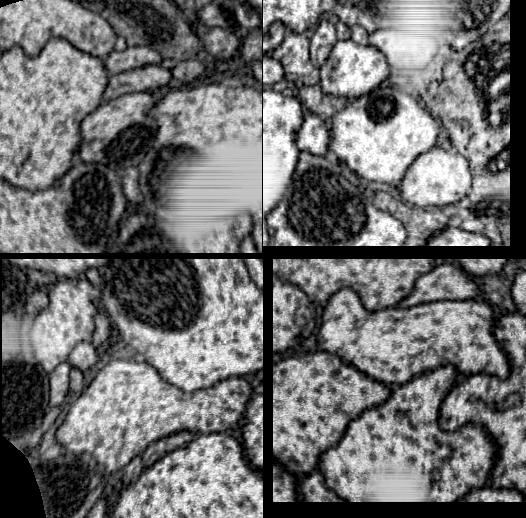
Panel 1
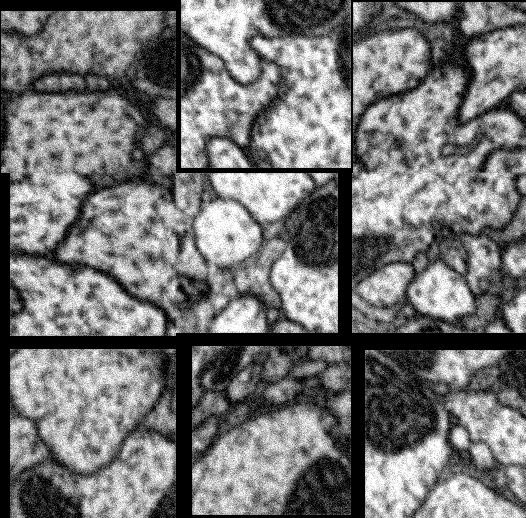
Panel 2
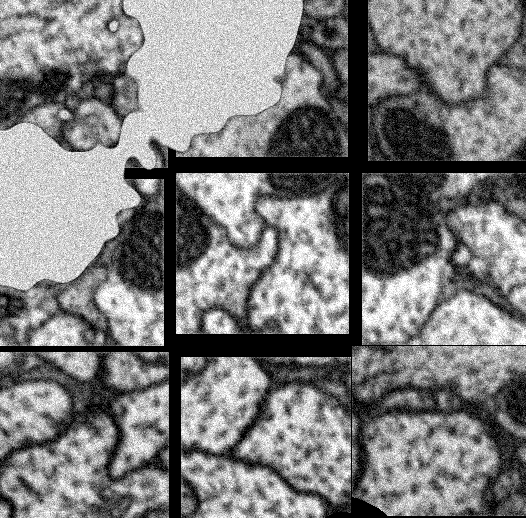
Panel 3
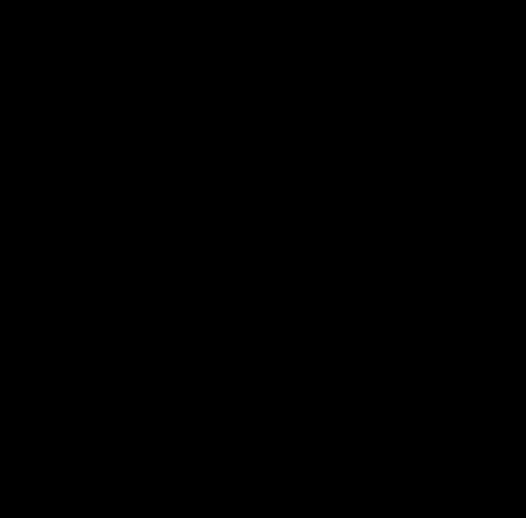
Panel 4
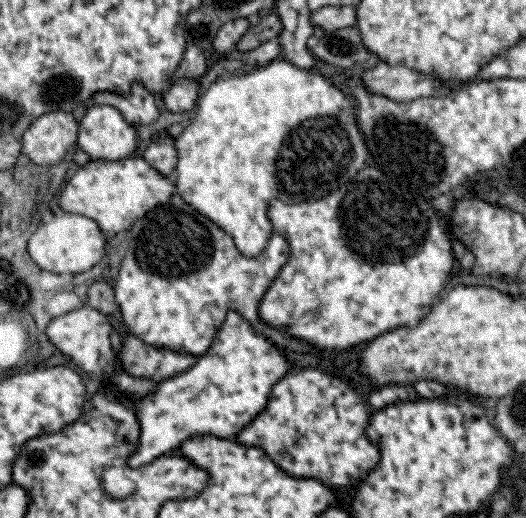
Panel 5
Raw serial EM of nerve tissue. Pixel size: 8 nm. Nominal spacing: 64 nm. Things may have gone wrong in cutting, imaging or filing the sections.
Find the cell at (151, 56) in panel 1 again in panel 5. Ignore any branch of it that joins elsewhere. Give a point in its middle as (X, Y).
(330, 18)

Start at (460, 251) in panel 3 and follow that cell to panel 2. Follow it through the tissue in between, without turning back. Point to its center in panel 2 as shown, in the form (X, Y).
(459, 438)

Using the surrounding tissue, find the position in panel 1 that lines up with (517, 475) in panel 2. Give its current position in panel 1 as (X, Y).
(57, 379)

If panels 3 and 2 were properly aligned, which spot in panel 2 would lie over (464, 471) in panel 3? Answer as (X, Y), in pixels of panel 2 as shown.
(109, 136)

